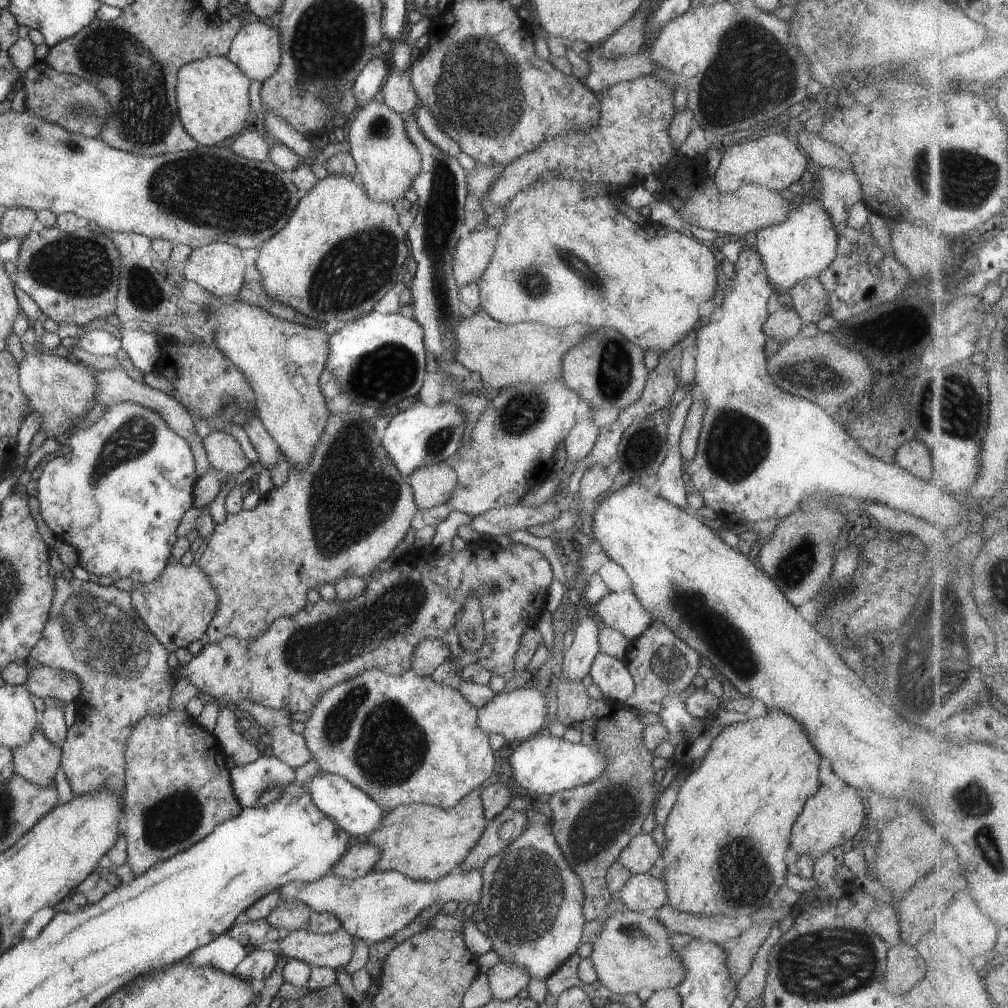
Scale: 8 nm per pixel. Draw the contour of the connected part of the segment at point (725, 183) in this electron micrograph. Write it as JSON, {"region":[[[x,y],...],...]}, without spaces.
{"region":[[[769,133],[755,140],[748,138],[729,146],[722,152],[722,157],[716,165],[713,186],[724,195],[749,183],[777,192],[787,190],[789,184],[800,181],[799,177],[807,166],[807,160],[795,148],[792,139],[784,134]]]}

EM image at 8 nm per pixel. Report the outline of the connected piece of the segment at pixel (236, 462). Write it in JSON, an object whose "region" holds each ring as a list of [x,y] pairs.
{"region":[[[211,430],[202,438],[202,445],[211,469],[220,475],[237,474],[249,466],[249,460],[229,432]]]}

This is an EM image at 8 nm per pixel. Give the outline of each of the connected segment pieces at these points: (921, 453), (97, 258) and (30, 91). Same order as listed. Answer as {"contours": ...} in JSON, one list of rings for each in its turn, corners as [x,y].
{"contours":[[[[917,438],[901,444],[897,448],[894,464],[924,481],[932,480],[932,456],[928,448]]],[[[90,225],[76,228],[73,232],[70,233],[61,232],[61,230],[59,230],[56,226],[49,228],[41,227],[38,231],[33,230],[27,233],[20,242],[17,256],[13,260],[13,264],[15,266],[13,278],[15,278],[17,286],[19,286],[19,288],[21,288],[21,290],[23,290],[27,296],[30,296],[33,299],[33,302],[39,306],[39,310],[41,310],[41,312],[43,312],[43,314],[45,314],[45,316],[47,316],[47,318],[52,321],[83,325],[94,318],[101,317],[102,319],[105,319],[105,316],[108,314],[113,314],[114,312],[115,306],[113,302],[115,300],[119,278],[119,253],[117,252],[117,248],[115,248],[112,240],[109,240],[109,238],[107,238],[103,232],[99,230],[95,232],[95,230],[97,229],[91,227]]],[[[44,60],[35,61],[19,78],[25,87],[25,110],[46,120],[70,133],[84,137],[97,138],[104,126],[108,102],[104,94],[78,76],[69,73],[58,73],[47,66]]]]}

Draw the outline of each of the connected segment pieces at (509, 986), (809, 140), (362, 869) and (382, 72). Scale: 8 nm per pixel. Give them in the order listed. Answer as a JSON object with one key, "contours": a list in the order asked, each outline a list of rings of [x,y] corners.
{"contours":[[[[501,960],[489,968],[486,975],[492,998],[500,1001],[513,998],[522,988],[526,988],[530,979],[525,967]]],[[[806,130],[795,134],[799,148],[803,148],[803,154],[819,167],[833,169],[834,171],[852,170],[848,154],[839,147],[824,143],[817,134],[808,133]]],[[[357,842],[351,848],[347,848],[328,872],[338,877],[349,880],[362,877],[373,863],[380,857],[380,849],[367,842]]],[[[371,57],[360,70],[352,86],[352,93],[357,108],[363,108],[373,101],[375,92],[380,90],[383,78],[388,75],[389,65],[383,63],[381,58]]]]}

